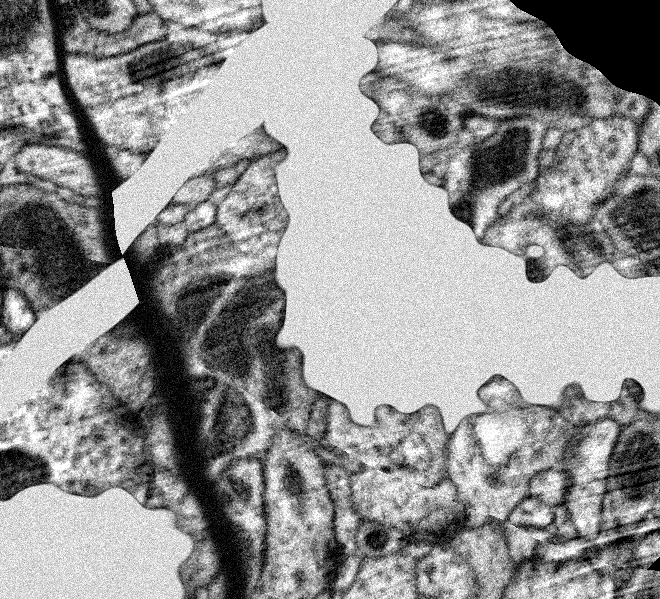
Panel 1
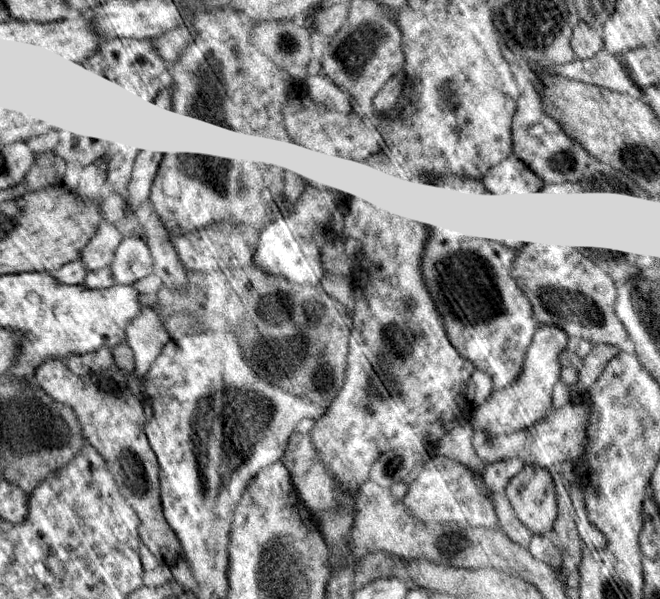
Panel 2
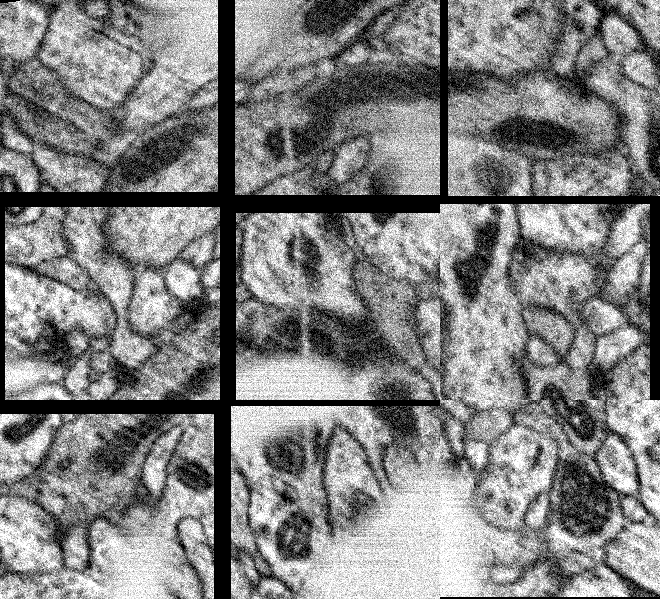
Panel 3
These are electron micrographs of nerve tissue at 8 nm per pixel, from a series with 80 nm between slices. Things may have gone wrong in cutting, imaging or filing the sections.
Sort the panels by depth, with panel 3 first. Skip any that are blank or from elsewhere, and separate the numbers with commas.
3, 1, 2

